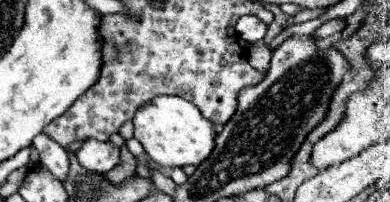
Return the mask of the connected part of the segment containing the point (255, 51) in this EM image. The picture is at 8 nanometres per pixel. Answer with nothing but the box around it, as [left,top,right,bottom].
[248,43,272,73]

